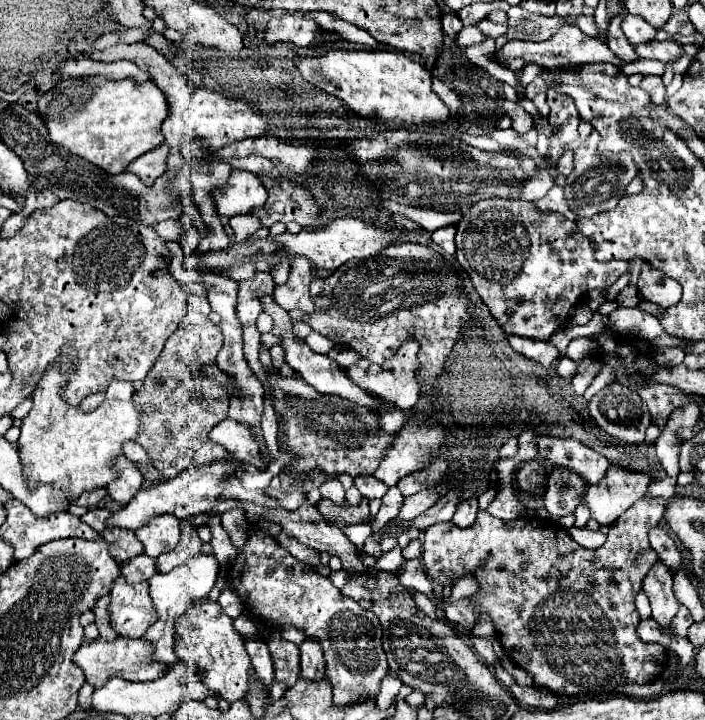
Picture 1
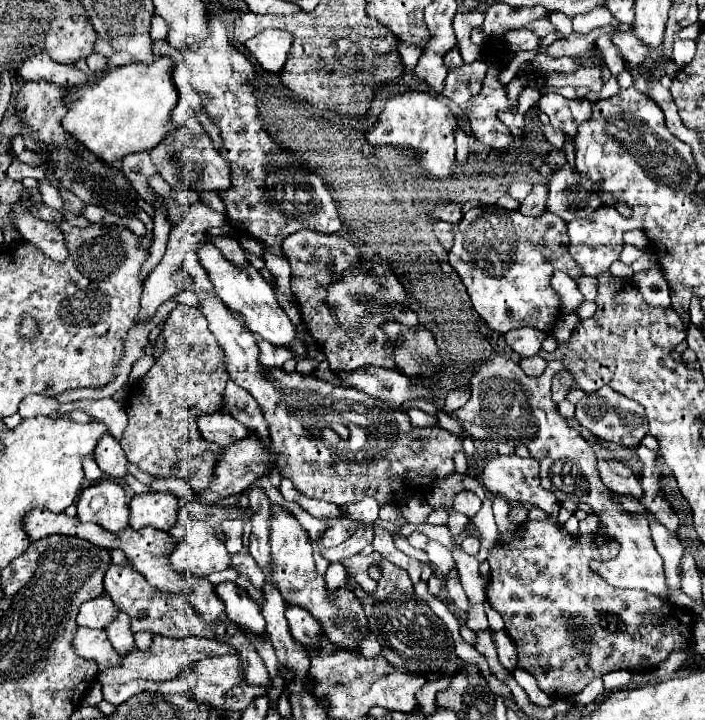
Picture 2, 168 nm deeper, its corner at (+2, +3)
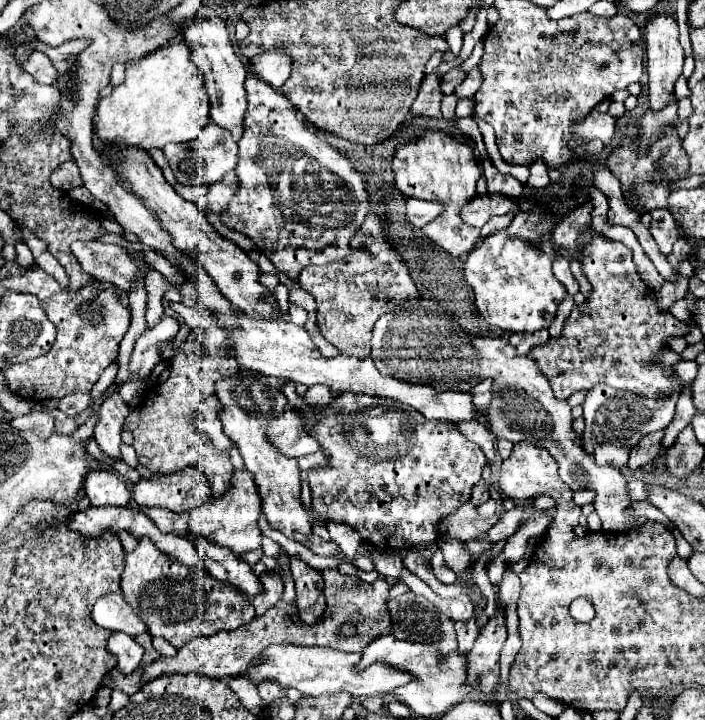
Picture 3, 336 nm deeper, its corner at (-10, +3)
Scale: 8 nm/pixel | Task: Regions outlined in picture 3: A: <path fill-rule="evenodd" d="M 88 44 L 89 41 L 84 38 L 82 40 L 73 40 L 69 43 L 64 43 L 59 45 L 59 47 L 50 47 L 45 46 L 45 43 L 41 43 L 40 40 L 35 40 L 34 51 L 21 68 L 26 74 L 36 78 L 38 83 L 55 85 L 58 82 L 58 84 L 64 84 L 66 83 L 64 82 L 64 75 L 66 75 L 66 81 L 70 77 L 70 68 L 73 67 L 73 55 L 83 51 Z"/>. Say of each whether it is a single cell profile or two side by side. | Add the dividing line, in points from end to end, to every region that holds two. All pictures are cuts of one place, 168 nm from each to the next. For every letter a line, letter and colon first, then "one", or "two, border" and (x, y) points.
A: two, border (34, 50), (39, 49), (49, 59), (56, 70), (57, 81)

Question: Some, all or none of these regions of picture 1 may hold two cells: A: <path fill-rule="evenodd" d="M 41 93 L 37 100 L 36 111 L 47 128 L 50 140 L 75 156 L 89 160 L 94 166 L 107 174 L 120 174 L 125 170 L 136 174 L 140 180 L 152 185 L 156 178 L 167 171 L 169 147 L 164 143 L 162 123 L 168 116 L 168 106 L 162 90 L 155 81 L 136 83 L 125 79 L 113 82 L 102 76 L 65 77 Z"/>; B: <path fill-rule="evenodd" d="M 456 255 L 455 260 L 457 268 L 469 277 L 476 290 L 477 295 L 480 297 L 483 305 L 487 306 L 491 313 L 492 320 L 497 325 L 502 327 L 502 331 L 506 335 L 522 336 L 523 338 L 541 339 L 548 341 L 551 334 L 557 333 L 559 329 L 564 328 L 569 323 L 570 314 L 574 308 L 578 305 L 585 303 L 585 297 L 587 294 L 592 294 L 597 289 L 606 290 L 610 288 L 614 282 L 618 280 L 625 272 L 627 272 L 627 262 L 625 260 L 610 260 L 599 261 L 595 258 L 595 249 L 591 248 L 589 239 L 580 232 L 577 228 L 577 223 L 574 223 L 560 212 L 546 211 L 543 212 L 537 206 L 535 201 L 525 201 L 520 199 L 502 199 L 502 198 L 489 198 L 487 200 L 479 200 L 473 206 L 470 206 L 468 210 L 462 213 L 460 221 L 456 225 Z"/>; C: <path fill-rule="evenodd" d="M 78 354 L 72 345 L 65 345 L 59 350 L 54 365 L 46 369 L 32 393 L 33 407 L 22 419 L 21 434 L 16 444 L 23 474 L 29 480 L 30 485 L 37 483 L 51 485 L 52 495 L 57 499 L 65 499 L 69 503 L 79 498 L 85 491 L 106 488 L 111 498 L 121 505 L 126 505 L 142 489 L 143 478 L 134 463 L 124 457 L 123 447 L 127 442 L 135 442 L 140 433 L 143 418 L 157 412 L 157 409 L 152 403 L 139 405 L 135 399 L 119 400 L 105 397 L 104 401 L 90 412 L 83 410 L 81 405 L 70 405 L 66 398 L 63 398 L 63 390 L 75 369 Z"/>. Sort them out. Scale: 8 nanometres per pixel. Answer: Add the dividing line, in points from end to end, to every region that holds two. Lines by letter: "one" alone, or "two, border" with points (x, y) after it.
A: two, border (163, 143), (136, 157), (126, 169)
B: one
C: two, border (123, 456), (120, 455), (112, 463), (118, 474), (106, 487)

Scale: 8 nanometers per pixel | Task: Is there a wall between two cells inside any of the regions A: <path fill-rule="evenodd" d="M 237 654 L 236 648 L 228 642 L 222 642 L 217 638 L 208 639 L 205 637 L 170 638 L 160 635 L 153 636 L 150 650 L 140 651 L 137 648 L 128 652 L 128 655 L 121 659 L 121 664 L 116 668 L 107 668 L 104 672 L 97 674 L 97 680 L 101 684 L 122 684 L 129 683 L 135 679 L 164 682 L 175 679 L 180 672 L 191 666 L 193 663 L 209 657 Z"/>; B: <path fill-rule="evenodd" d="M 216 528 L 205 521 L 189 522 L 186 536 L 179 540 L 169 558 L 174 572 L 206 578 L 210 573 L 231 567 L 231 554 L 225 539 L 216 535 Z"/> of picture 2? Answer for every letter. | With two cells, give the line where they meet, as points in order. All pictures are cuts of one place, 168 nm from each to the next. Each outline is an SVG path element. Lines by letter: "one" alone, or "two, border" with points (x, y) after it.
A: one
B: one

